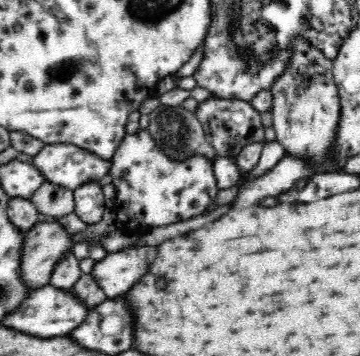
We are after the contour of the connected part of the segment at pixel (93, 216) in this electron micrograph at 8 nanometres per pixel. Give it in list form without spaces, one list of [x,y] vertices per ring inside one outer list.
[[[89,182],[74,190],[75,210],[74,213],[85,224],[97,224],[105,212],[105,196],[101,188],[103,183]]]

